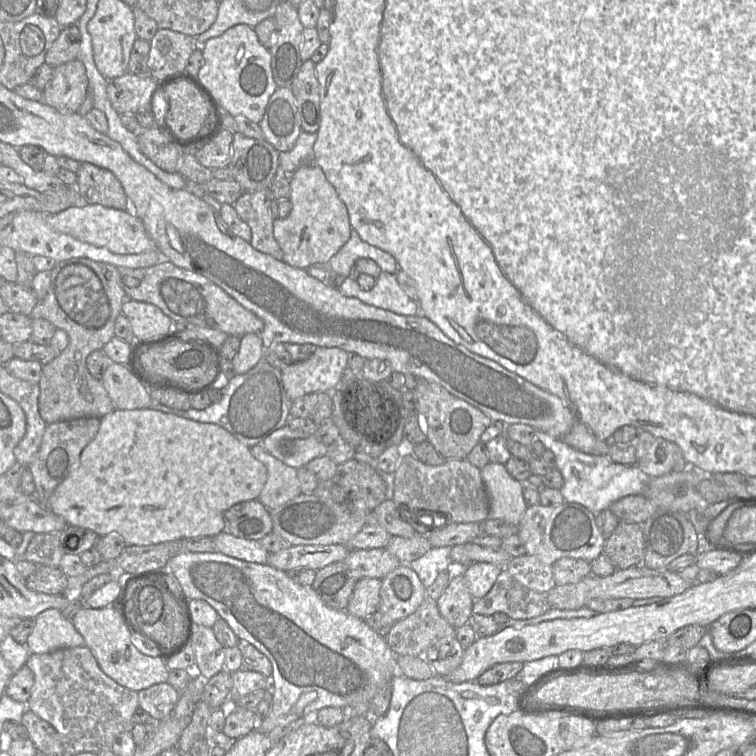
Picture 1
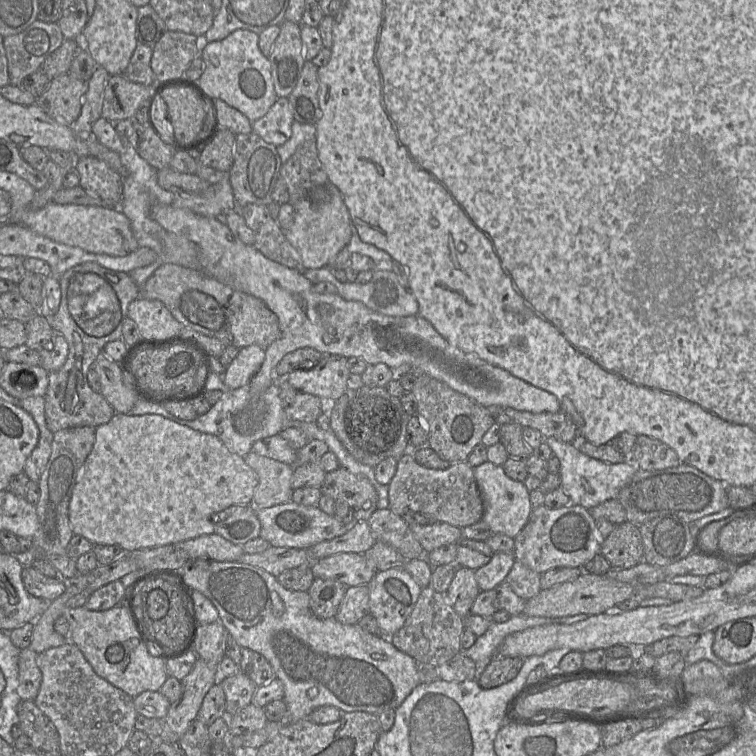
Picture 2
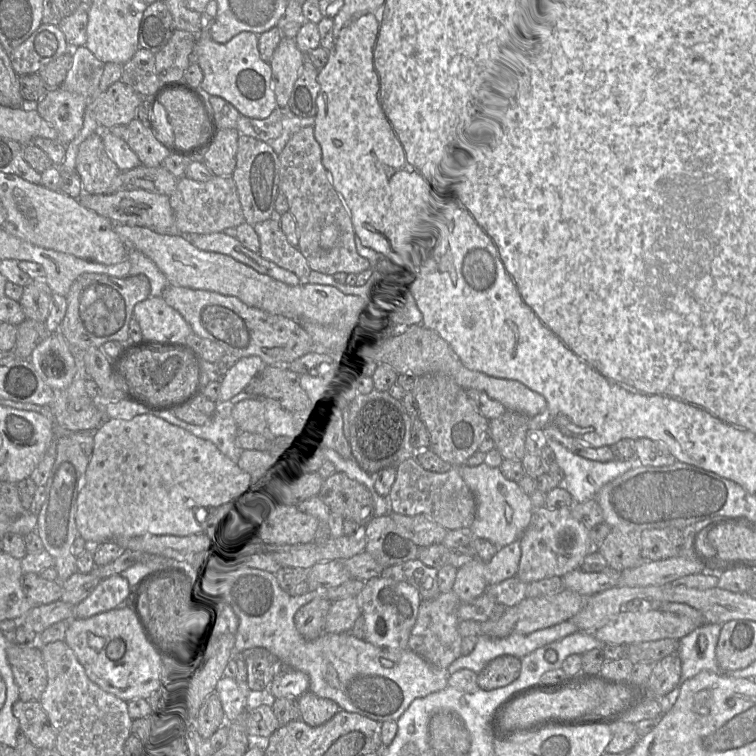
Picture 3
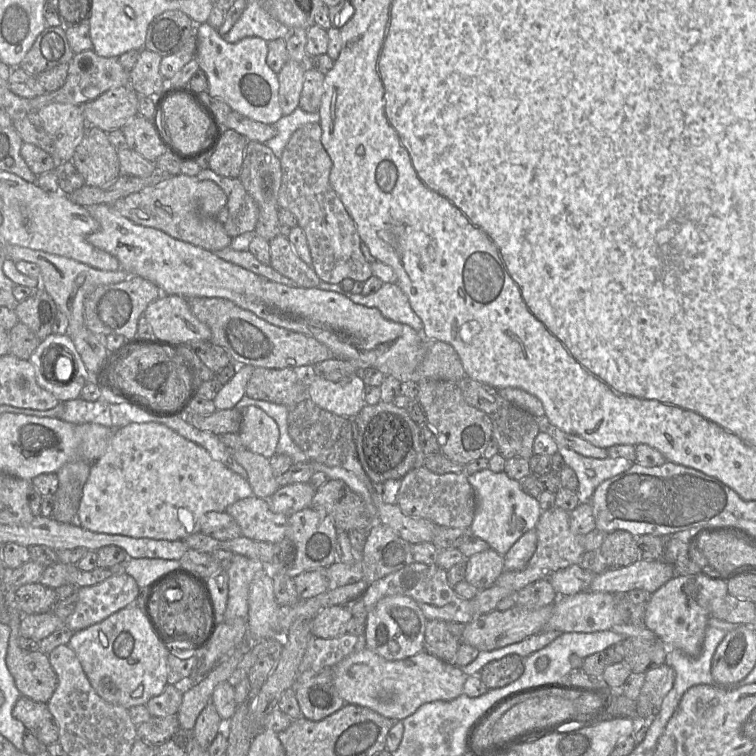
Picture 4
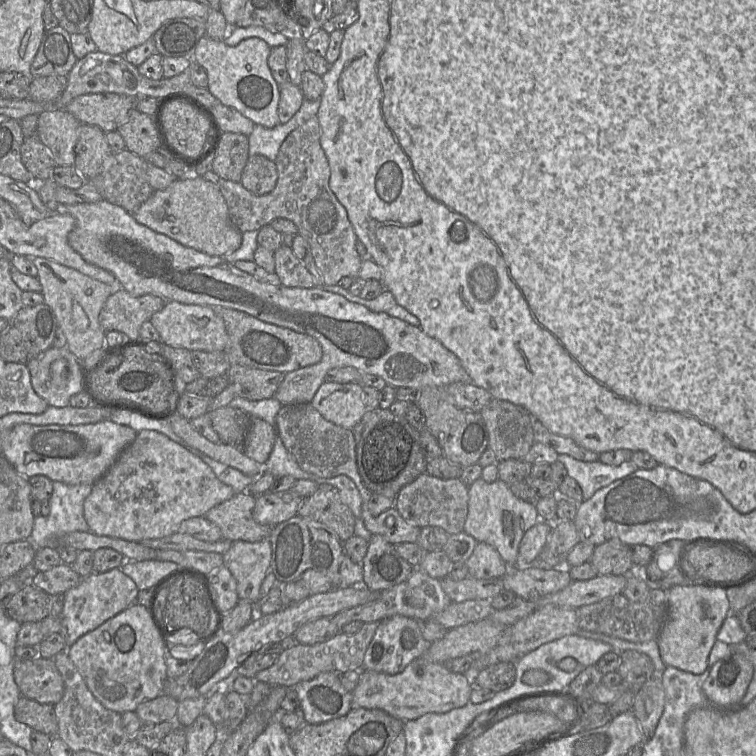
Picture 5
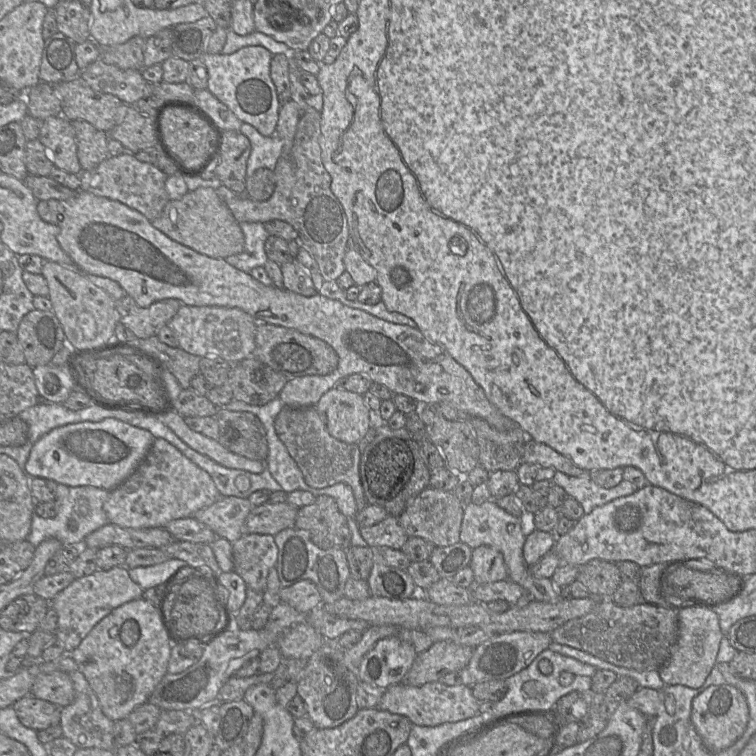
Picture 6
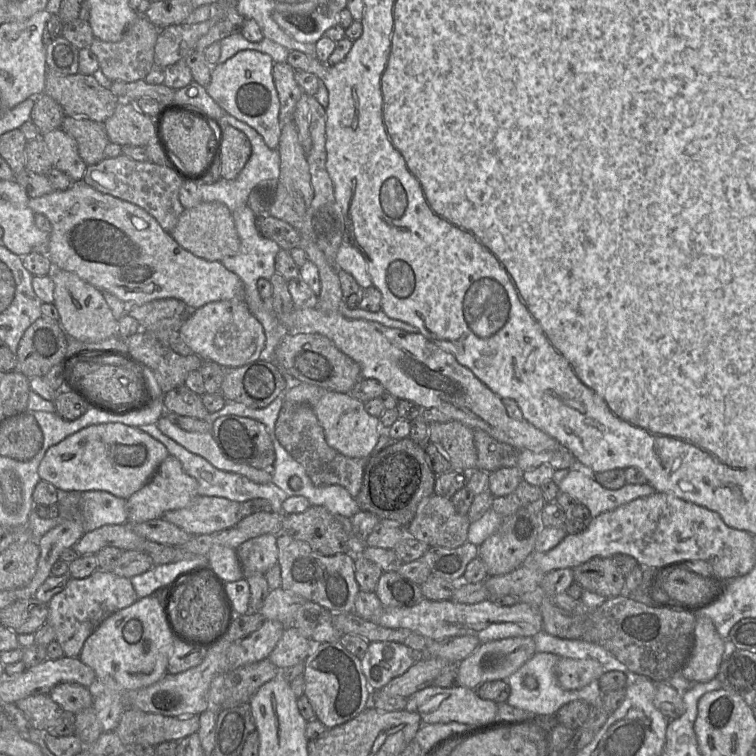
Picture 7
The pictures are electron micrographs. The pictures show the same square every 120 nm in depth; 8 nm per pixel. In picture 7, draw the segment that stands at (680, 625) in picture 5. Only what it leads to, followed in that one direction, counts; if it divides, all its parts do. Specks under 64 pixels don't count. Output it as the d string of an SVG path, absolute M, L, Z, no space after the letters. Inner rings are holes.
M697 617L694 645L680 674L691 683L710 682L717 676L725 649L723 640L713 622L707 617Z

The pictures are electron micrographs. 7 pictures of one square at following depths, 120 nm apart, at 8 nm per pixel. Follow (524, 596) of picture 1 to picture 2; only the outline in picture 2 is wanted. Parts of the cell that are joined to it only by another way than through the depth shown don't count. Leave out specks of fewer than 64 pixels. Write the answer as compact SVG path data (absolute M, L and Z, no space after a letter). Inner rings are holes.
M504 581L489 591L480 591L471 607L471 614L491 618L497 611L504 610L511 616L522 615L526 601L514 593Z

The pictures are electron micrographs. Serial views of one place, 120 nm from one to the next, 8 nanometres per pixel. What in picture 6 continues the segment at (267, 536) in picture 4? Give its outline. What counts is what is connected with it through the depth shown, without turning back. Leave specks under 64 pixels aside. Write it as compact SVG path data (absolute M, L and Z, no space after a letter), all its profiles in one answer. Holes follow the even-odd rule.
M220 497L192 517L210 528L216 537L233 543L243 535L242 527L251 509L247 498Z

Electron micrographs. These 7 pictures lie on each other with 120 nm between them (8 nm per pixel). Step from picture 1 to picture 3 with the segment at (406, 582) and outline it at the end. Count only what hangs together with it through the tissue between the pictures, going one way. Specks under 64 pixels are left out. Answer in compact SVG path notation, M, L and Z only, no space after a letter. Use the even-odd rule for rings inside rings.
M379 576L366 581L357 598L362 616L366 622L365 640L382 648L408 649L409 636L417 620L419 606L422 601L419 591L406 582Z

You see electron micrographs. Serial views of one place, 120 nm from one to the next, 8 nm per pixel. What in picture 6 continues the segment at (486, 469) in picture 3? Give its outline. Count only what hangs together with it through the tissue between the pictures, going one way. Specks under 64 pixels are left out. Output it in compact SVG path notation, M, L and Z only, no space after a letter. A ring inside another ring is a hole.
M494 499L482 504L472 502L464 506L464 515L460 530L460 541L471 549L479 546L490 546L499 551L508 570L508 579L518 584L531 599L541 602L557 602L562 592L548 578L536 578L523 558L523 547L527 536L527 522L524 518L515 517L501 509Z

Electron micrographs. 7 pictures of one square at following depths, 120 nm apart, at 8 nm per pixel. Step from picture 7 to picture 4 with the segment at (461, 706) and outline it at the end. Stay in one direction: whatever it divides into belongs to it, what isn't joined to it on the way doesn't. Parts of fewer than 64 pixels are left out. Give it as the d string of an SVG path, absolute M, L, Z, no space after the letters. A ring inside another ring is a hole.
M367 647L332 667L332 685L346 704L368 708L393 721L403 721L423 704L451 701L463 694L468 676L460 667L426 651L402 660L387 660Z

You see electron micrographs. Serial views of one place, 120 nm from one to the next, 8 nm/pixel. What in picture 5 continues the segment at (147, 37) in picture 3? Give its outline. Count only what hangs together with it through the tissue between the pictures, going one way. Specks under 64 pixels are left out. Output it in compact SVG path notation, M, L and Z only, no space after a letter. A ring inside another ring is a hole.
M175 18L166 21L152 38L160 55L193 59L198 42L206 35L206 31L205 19Z

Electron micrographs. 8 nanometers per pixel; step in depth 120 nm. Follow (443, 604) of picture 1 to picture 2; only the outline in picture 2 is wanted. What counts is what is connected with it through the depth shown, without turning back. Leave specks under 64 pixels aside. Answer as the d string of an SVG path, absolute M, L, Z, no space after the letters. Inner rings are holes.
M458 567L445 597L455 612L462 618L466 618L471 614L471 607L479 592L475 570Z

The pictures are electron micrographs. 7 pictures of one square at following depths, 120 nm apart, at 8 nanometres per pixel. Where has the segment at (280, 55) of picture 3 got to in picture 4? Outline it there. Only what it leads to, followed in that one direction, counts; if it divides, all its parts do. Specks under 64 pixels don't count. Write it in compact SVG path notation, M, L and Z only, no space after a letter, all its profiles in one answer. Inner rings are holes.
M289 58L277 74L279 103L283 115L289 115L298 107L303 87L304 70L305 63Z

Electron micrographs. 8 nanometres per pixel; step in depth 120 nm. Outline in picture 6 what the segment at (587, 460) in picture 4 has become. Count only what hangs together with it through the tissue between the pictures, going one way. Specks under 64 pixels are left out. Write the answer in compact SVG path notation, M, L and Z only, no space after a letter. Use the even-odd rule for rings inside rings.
M560 471L555 472L551 482L562 487L570 497L573 497L582 506L584 514L589 514L596 507L638 490L634 484L624 479L613 488L603 488L590 477L569 476Z

